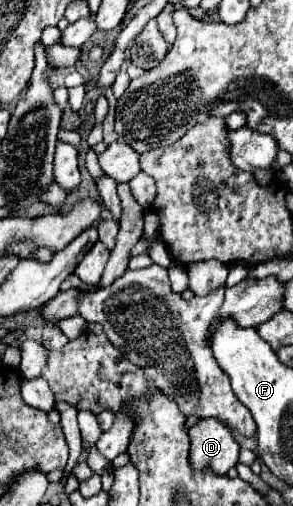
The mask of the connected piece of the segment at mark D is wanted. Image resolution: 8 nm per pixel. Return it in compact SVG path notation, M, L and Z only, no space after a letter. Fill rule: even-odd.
M200 420L188 430L188 438L192 470L210 468L214 474L222 476L238 462L238 442L218 420Z

